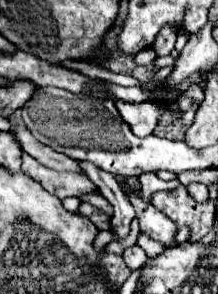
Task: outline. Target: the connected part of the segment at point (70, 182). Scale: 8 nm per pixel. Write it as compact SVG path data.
M28 154L22 156L22 170L30 176L34 176L34 180L42 182L42 186L58 196L58 198L66 198L66 196L84 196L84 194L98 194L98 186L86 178L86 174L78 174L78 172L58 172L58 170L50 170L42 164L38 164L34 158L30 158Z

